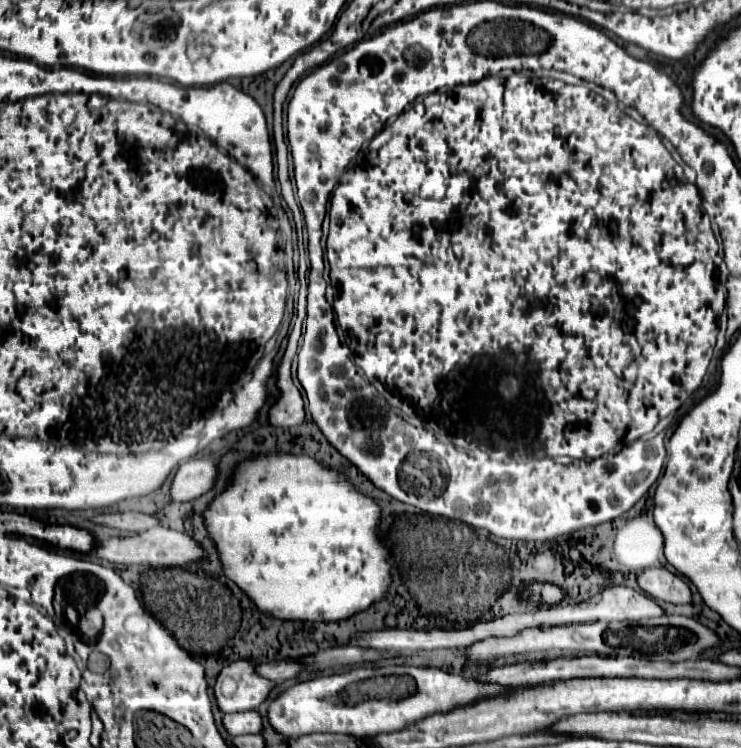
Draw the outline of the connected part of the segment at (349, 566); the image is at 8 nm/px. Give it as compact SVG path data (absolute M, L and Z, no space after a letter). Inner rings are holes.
M276 453L276 455L264 455L252 461L244 461L238 465L232 485L220 493L212 505L208 507L208 511L204 513L206 517L206 529L212 535L222 565L224 565L224 573L242 589L248 591L248 597L256 603L256 607L260 611L266 611L278 619L292 619L292 621L338 621L338 619L346 619L362 609L366 609L370 603L380 601L390 585L390 565L386 561L386 549L382 547L378 533L376 533L376 525L380 521L380 507L354 491L354 487L336 471L324 469L320 463L316 463L314 459L306 457L306 455L288 455L288 453Z

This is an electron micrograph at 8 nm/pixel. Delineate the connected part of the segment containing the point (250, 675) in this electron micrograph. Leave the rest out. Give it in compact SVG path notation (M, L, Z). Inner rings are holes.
M238 659L220 671L214 695L222 713L236 713L258 709L274 687L274 681L258 673L254 659Z

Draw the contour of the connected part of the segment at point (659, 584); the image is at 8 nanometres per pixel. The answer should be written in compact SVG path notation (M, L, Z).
M646 569L638 577L640 587L652 595L654 599L662 599L668 603L690 603L692 593L690 587L668 569Z

